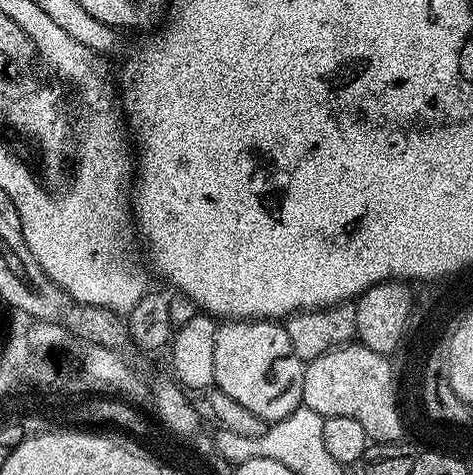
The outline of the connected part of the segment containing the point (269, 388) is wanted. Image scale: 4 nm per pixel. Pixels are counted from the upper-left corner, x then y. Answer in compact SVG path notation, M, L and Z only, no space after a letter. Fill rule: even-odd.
M232 319L217 326L215 387L229 393L245 409L257 413L268 425L289 417L301 406L304 366L305 361L297 357L282 322Z

